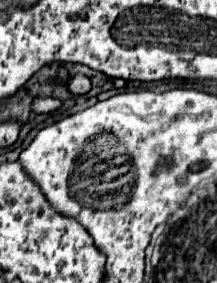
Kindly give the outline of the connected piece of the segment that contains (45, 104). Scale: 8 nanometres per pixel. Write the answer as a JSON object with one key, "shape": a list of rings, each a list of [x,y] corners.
{"shape":[[[37,96],[32,104],[32,111],[35,114],[49,114],[61,107],[59,99],[47,96]]]}

